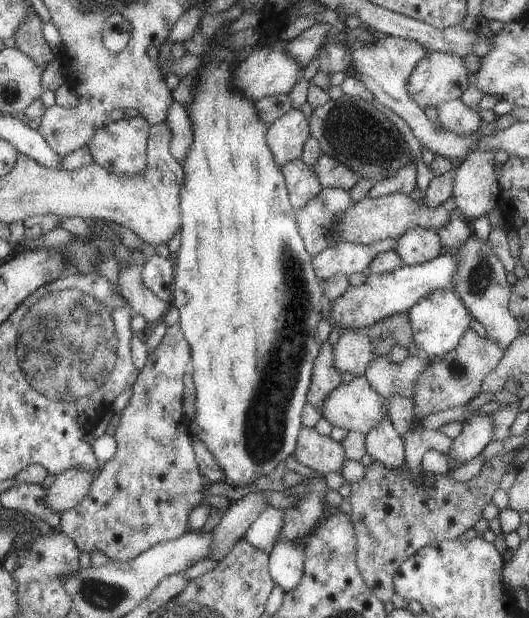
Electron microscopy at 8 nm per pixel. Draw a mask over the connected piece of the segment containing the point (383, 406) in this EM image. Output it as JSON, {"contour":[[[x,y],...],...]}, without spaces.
{"contour":[[[363,375],[337,386],[327,396],[321,414],[333,427],[367,435],[387,414],[387,400],[369,385],[368,378]]]}

